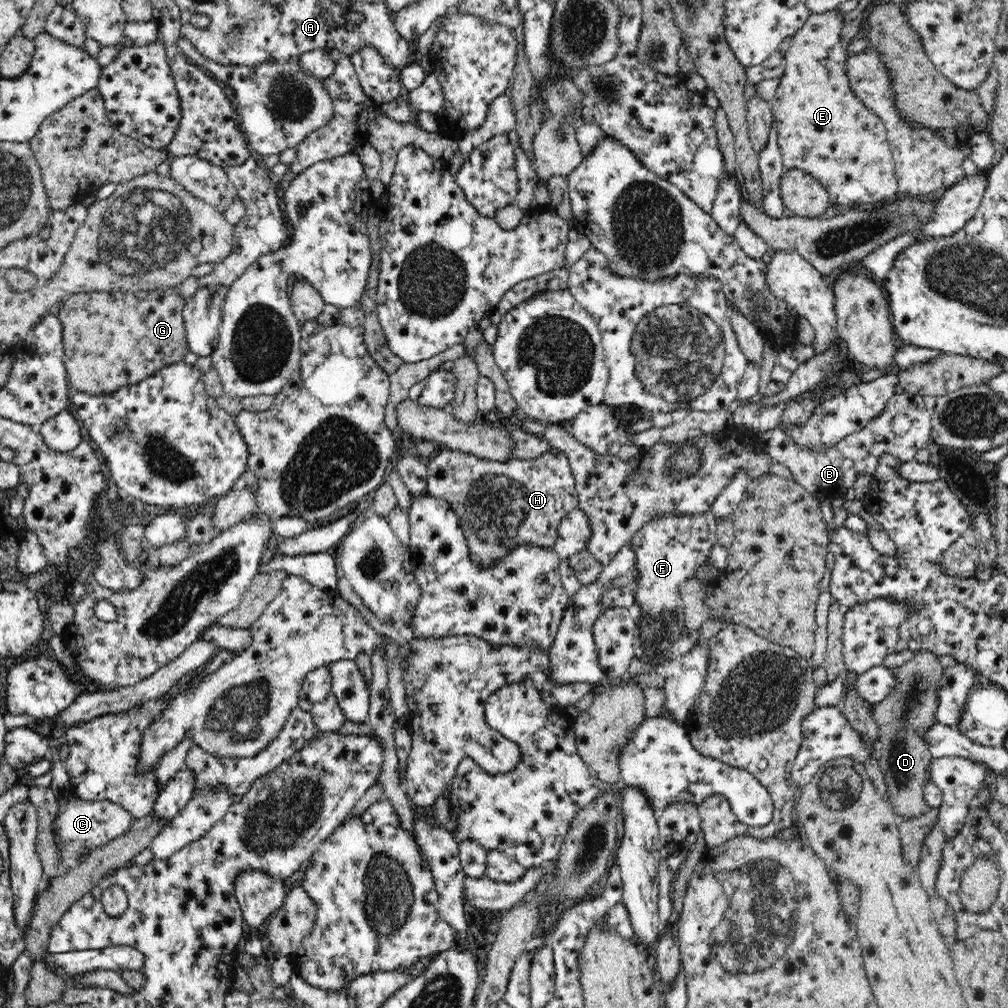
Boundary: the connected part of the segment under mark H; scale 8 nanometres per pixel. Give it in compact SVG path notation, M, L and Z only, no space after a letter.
M445 448L426 459L428 493L445 501L460 518L465 538L470 543L473 560L478 564L492 564L506 556L513 546L530 543L540 547L552 547L557 538L559 523L570 511L578 509L575 478L567 454L551 449L532 459L512 458L506 462L486 460L470 453Z

